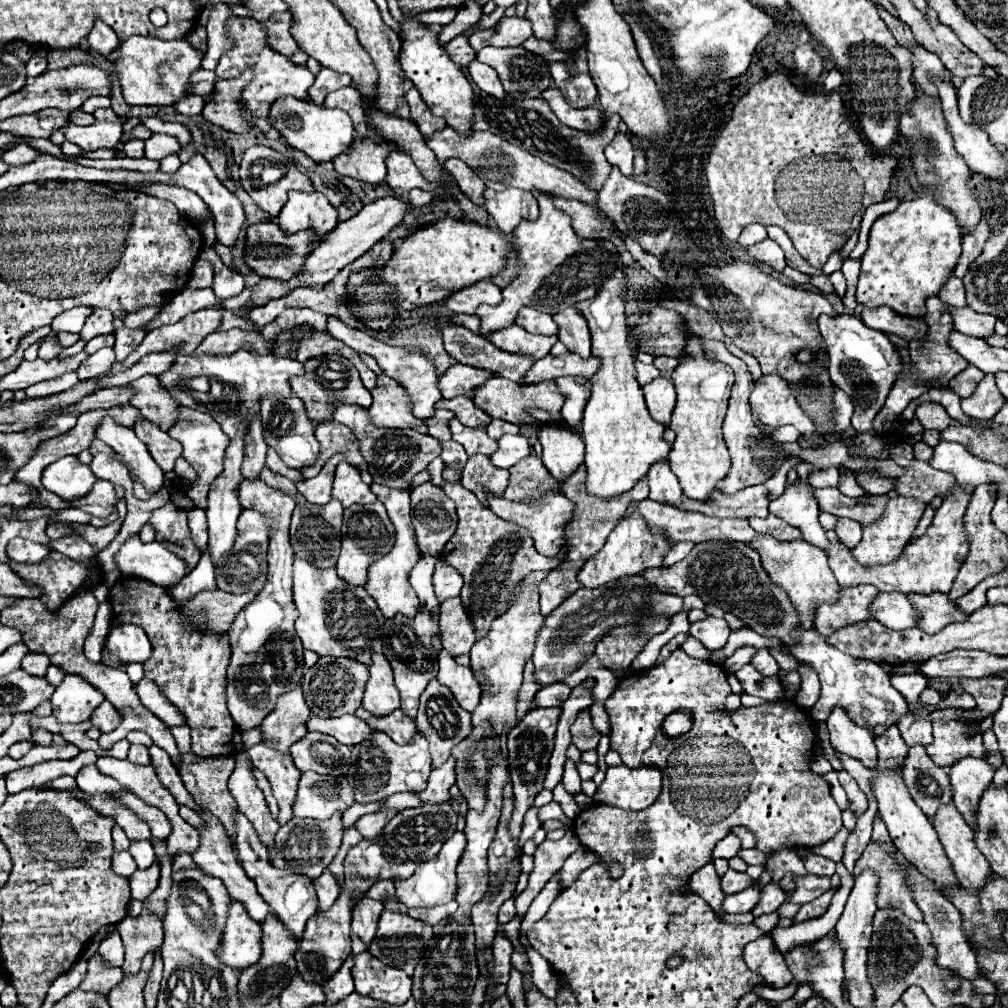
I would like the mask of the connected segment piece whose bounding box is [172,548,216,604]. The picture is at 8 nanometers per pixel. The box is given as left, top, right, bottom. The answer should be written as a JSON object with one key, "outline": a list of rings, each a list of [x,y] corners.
{"outline":[[[206,548],[202,552],[202,558],[200,558],[198,566],[184,580],[180,580],[180,584],[176,584],[176,588],[172,588],[172,598],[178,604],[184,604],[186,600],[196,596],[198,592],[214,590],[214,588],[216,588],[214,564],[212,564],[212,558],[208,556],[208,548]]]}

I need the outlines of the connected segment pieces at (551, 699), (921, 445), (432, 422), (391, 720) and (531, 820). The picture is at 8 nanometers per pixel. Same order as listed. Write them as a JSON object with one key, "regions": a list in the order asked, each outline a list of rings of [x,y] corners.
{"regions":[[[[556,682],[556,684],[548,686],[548,688],[542,688],[536,694],[534,702],[538,706],[560,706],[568,696],[570,696],[570,688],[566,684],[562,684],[562,682]]],[[[918,442],[918,444],[914,444],[914,456],[916,456],[918,460],[922,460],[922,462],[930,464],[932,454],[934,454],[934,450],[932,450],[926,442]]],[[[438,410],[434,418],[424,420],[424,424],[428,424],[428,434],[438,438],[438,440],[450,440],[450,430],[448,430],[448,420],[454,414],[448,410]]],[[[358,708],[356,716],[360,720],[364,720],[372,730],[388,734],[396,744],[410,744],[414,740],[414,736],[418,734],[414,720],[410,716],[406,716],[402,710],[394,710],[388,716],[376,718],[370,712],[366,712],[364,708]]],[[[530,808],[524,816],[524,824],[522,824],[522,832],[520,832],[520,848],[524,846],[526,840],[530,840],[534,836],[534,832],[540,828],[540,820],[538,820],[538,810]]]]}

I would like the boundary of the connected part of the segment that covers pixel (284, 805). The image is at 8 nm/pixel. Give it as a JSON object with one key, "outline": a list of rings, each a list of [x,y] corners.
{"outline":[[[262,742],[248,750],[248,758],[270,780],[272,792],[274,792],[278,806],[280,806],[276,820],[282,826],[284,822],[288,822],[292,818],[292,804],[296,800],[300,770],[292,764],[290,756],[284,756],[284,754],[268,748]]]}

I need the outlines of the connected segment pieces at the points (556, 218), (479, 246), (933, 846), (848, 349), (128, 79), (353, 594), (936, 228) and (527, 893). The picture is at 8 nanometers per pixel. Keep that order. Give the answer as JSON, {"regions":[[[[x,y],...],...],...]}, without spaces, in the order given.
{"regions":[[[[532,190],[532,194],[536,196],[538,200],[538,206],[540,206],[540,218],[536,222],[522,222],[520,226],[516,226],[516,230],[512,232],[514,234],[514,250],[518,254],[518,276],[516,280],[512,280],[512,284],[508,284],[504,290],[502,290],[502,296],[504,300],[496,306],[496,308],[480,308],[480,312],[476,312],[476,316],[480,318],[480,334],[486,336],[486,334],[492,334],[492,332],[498,332],[502,328],[508,328],[518,310],[522,306],[538,306],[538,312],[544,312],[544,314],[550,314],[554,316],[556,312],[564,312],[564,308],[580,302],[580,300],[588,300],[588,298],[594,298],[600,284],[604,280],[608,280],[616,268],[624,266],[620,262],[620,256],[614,248],[614,244],[606,242],[606,240],[584,240],[580,238],[574,230],[572,230],[572,224],[570,224],[570,218],[556,210],[552,200],[548,196],[544,196],[542,192],[538,190]]],[[[446,218],[408,234],[402,244],[394,248],[390,260],[382,268],[362,268],[360,276],[364,276],[364,280],[368,280],[372,272],[376,272],[376,276],[384,276],[384,280],[396,288],[400,308],[412,310],[440,302],[460,288],[498,274],[504,270],[504,254],[508,250],[512,250],[512,236],[502,234],[498,228],[478,226],[470,220]]],[[[878,770],[874,772],[876,772],[876,778],[872,788],[878,800],[878,812],[894,840],[894,846],[920,870],[920,874],[924,874],[934,884],[940,884],[940,888],[948,888],[948,884],[958,884],[956,874],[952,872],[952,864],[948,864],[948,856],[938,840],[938,834],[932,822],[924,816],[924,812],[916,806],[916,802],[908,794],[908,788],[902,776],[896,776],[896,772],[882,772],[882,774]]],[[[820,316],[820,332],[830,356],[830,378],[834,384],[840,384],[848,396],[852,396],[854,414],[852,426],[860,432],[872,428],[870,420],[880,412],[886,402],[886,396],[896,382],[896,376],[902,372],[902,358],[896,356],[894,344],[880,332],[868,328],[862,320],[854,316]]],[[[132,36],[118,48],[116,74],[122,84],[122,94],[130,106],[172,106],[188,92],[188,78],[200,68],[202,52],[192,48],[184,38],[158,40],[148,36]]],[[[294,558],[294,602],[300,612],[296,634],[306,650],[318,656],[354,658],[366,666],[372,664],[374,652],[382,652],[382,628],[386,620],[380,608],[362,586],[350,586],[340,580],[336,568],[318,570],[306,560]]],[[[932,190],[916,192],[914,200],[900,202],[900,206],[894,212],[880,216],[872,224],[870,244],[866,254],[862,256],[862,270],[860,270],[860,280],[856,288],[858,304],[870,310],[878,306],[888,306],[896,314],[900,316],[904,314],[910,318],[924,316],[924,300],[928,300],[928,296],[938,296],[938,292],[950,278],[952,268],[956,266],[956,260],[960,258],[960,250],[962,250],[962,232],[958,234],[958,224],[952,212],[942,208],[934,200]]],[[[566,832],[566,836],[562,840],[544,840],[536,852],[534,852],[534,870],[530,872],[528,878],[528,888],[516,898],[516,908],[518,914],[526,914],[534,896],[540,894],[540,890],[544,888],[544,884],[562,868],[564,860],[574,854],[580,848],[580,840],[572,834]]]]}

